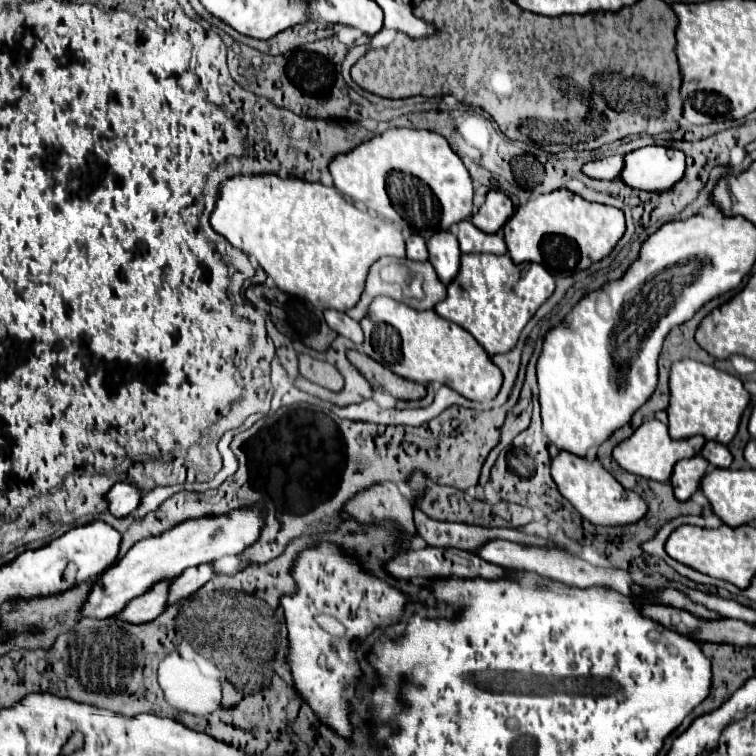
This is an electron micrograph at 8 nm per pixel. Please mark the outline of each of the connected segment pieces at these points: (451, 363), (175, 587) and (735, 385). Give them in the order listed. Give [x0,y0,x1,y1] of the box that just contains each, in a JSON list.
[[360,296,502,402],[168,564,214,604],[666,358,750,444]]

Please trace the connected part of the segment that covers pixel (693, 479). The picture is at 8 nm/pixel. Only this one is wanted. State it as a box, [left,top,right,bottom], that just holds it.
[670,454,708,502]

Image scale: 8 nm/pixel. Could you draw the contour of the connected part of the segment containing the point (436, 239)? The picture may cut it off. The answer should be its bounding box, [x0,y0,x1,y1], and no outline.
[426,230,462,284]

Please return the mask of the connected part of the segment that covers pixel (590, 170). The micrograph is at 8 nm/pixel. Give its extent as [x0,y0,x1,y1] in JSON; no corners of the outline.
[584,156,624,180]

